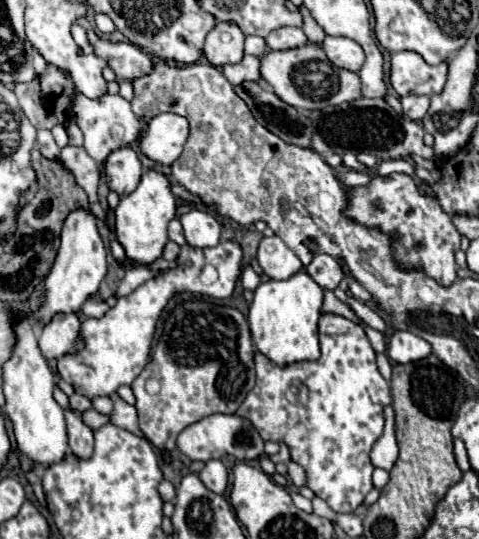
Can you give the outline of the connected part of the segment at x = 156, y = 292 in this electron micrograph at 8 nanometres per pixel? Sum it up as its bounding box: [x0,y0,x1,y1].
[57,241,241,399]

